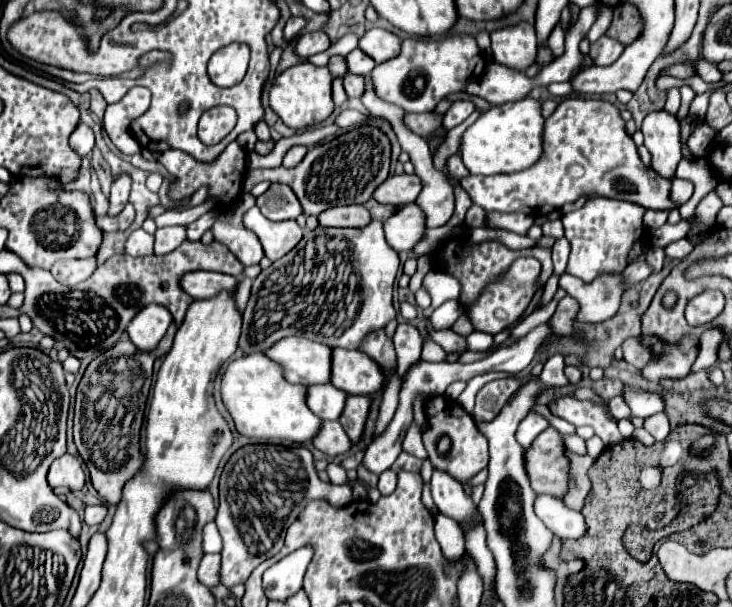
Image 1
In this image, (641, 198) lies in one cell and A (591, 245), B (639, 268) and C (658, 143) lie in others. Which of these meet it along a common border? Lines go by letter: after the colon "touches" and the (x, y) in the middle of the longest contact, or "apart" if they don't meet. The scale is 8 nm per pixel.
A: touches (619, 199)
B: apart
C: touches (658, 175)

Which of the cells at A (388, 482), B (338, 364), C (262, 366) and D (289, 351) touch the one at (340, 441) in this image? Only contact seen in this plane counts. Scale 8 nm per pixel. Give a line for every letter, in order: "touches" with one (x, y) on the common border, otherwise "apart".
A: apart
B: apart
C: touches (316, 432)
D: apart

